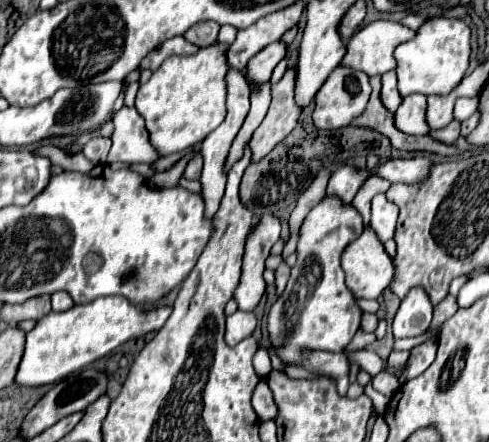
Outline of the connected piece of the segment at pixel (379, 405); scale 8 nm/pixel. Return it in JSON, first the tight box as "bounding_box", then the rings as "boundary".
{"bounding_box":[364,379,390,415],"boundary":[[[372,379],[365,387],[364,393],[371,398],[373,402],[374,410],[380,414],[384,415],[387,412],[390,400],[381,393],[376,393],[372,387]]]}

